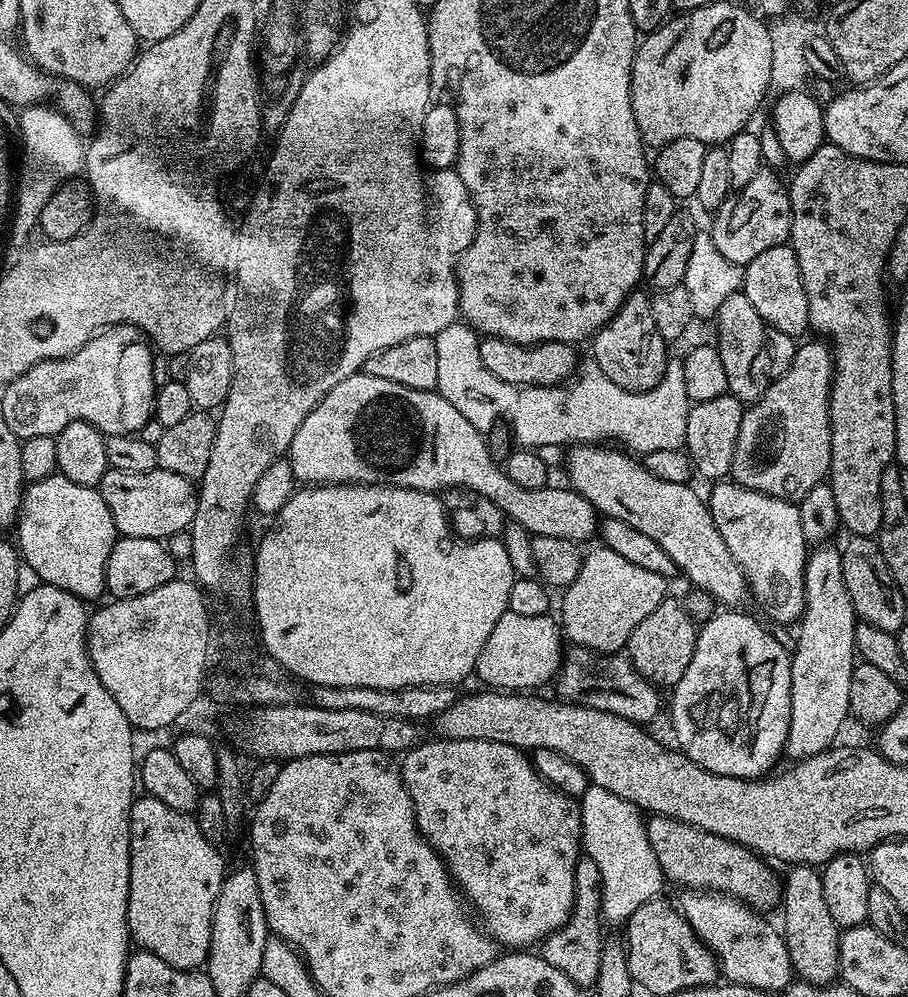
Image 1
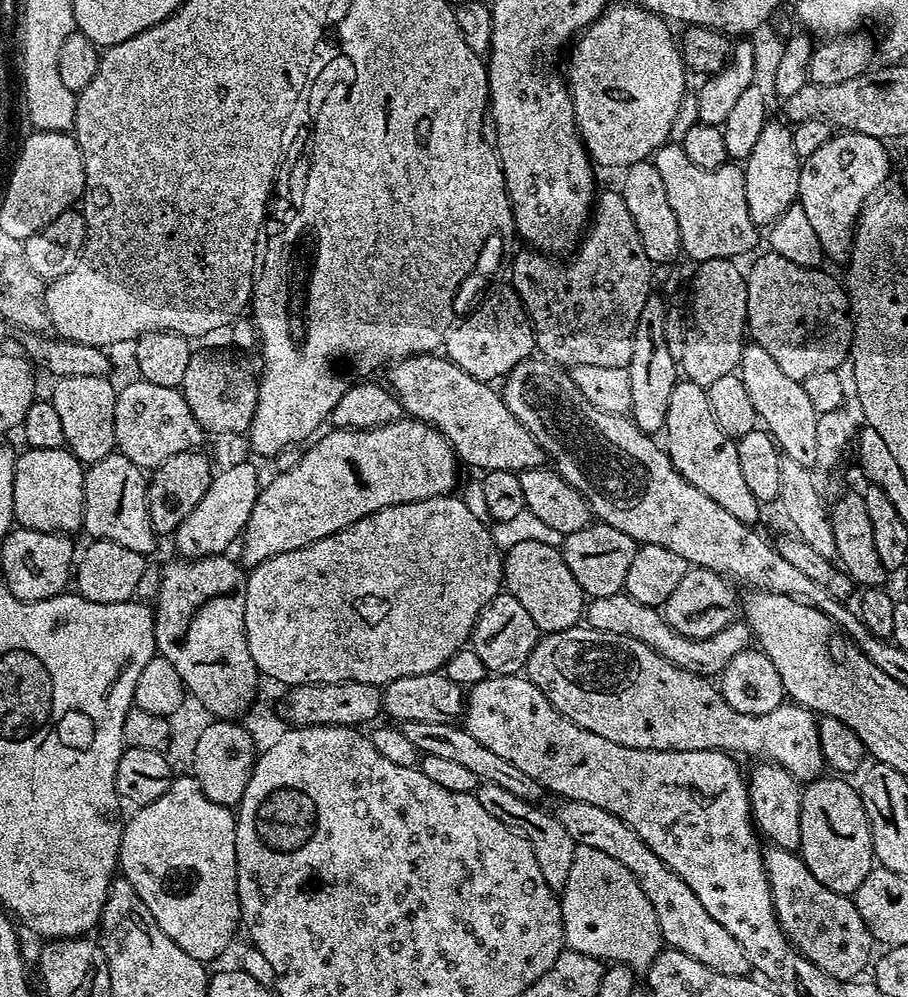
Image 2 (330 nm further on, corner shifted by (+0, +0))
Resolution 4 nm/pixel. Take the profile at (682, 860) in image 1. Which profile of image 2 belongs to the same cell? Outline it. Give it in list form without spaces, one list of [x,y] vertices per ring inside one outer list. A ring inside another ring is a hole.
[[[406,722],[400,724],[399,728],[402,734],[406,734],[407,740],[416,747],[417,753],[458,762],[463,768],[471,770],[477,781],[502,786],[502,790],[510,790],[510,794],[514,794],[514,798],[522,798],[531,804],[540,804],[543,796],[546,796],[546,789],[534,778],[530,778],[530,774],[522,774],[522,770],[518,770],[518,766],[505,762],[500,755],[486,750],[486,746],[482,746],[478,742],[478,738],[474,738],[474,734],[467,732],[459,723]]]

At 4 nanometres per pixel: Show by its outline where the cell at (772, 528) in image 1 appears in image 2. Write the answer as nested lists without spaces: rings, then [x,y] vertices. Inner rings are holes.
[[[687,378],[677,379],[674,394],[670,394],[664,427],[668,436],[667,454],[686,482],[690,482],[690,486],[698,486],[706,498],[714,498],[722,510],[730,510],[738,522],[755,525],[762,502],[754,498],[754,494],[750,494],[750,486],[746,486],[738,466],[736,440],[726,435],[722,426],[718,426],[718,418],[714,418],[714,410],[710,410],[707,387],[696,385]]]

